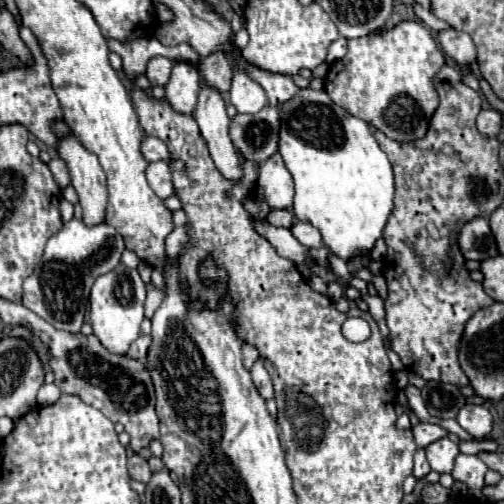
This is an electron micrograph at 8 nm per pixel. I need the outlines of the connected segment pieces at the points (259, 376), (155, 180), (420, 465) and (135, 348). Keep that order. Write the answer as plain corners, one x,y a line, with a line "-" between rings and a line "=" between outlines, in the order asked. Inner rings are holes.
261,359
255,361
255,365
253,365
253,369
251,369
251,379
253,379
253,383
255,383
259,395
261,395
265,401
269,401
269,399
273,397
273,383
271,383
269,373
267,373
267,369
263,367
263,361
261,361
=
155,161
155,163
149,163
147,165
147,181
151,185
151,189
161,197
169,197
173,195
173,183
171,183
171,171
169,171
169,165
165,161
=
419,449
417,455
415,455
415,469
413,469
413,475
415,475
415,479
423,479
429,471
431,471
431,469
429,469
429,463
427,463
427,459
425,459
425,451
=
141,335
133,345
131,345
131,349
129,349
129,357
131,359
137,359
137,361
145,361
145,357
147,357
147,351
149,351
149,345
151,345
151,337
147,337
147,335

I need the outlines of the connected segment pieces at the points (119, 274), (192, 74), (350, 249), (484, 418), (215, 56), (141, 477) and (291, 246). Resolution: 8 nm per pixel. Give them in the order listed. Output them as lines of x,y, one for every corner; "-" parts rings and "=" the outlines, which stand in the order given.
119,265
115,271
101,275
89,299
89,321
93,325
93,335
103,343
103,347
111,353
125,355
127,347
141,335
141,321
143,321
143,303
145,303
145,283
139,277
137,269
129,269
=
183,59
175,61
171,79
165,85
165,99
171,103
175,111
191,115
197,105
197,93
199,93
197,65
=
301,89
301,93
297,93
291,101
281,105
279,111
279,153
295,181
293,215
299,221
307,221
315,229
319,229
323,243
331,249
331,253
335,253
343,261
351,261
355,255
371,255
377,239
383,237
383,229
395,207
393,169
387,155
377,145
373,131
365,121
353,117
343,107
333,103
325,91
=
471,403
459,409
459,415
455,417
455,421
475,439
487,439
491,433
491,425
493,425
491,413
485,407
471,405
=
211,53
209,57
203,57
199,61
199,67
201,67
201,75
205,77
205,81
211,87
215,87
221,93
231,89
233,69
231,69
231,63
227,61
225,53
=
133,455
129,461
127,461
127,469
129,469
129,475
131,479
137,479
141,483
149,483
151,479
151,469
147,465
147,461
139,455
=
255,219
255,229
273,243
273,247
277,249
279,255
295,261
297,265
301,265
305,261
305,251
307,249
291,235
289,229
273,227
273,225
269,225
265,221
259,221
259,219

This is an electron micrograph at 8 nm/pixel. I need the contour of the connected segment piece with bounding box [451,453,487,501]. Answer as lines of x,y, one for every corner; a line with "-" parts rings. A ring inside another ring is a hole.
459,453
455,459
455,467
451,471
453,479
463,481
469,487
469,495
483,501
483,477
487,473
487,465
477,455

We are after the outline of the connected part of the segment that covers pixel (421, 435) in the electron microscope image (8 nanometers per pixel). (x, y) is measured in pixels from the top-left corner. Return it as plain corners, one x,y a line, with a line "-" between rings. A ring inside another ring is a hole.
417,423
411,431
413,431
413,439
415,439
417,447
427,447
429,443
433,443
437,439
447,437
447,431
433,423

